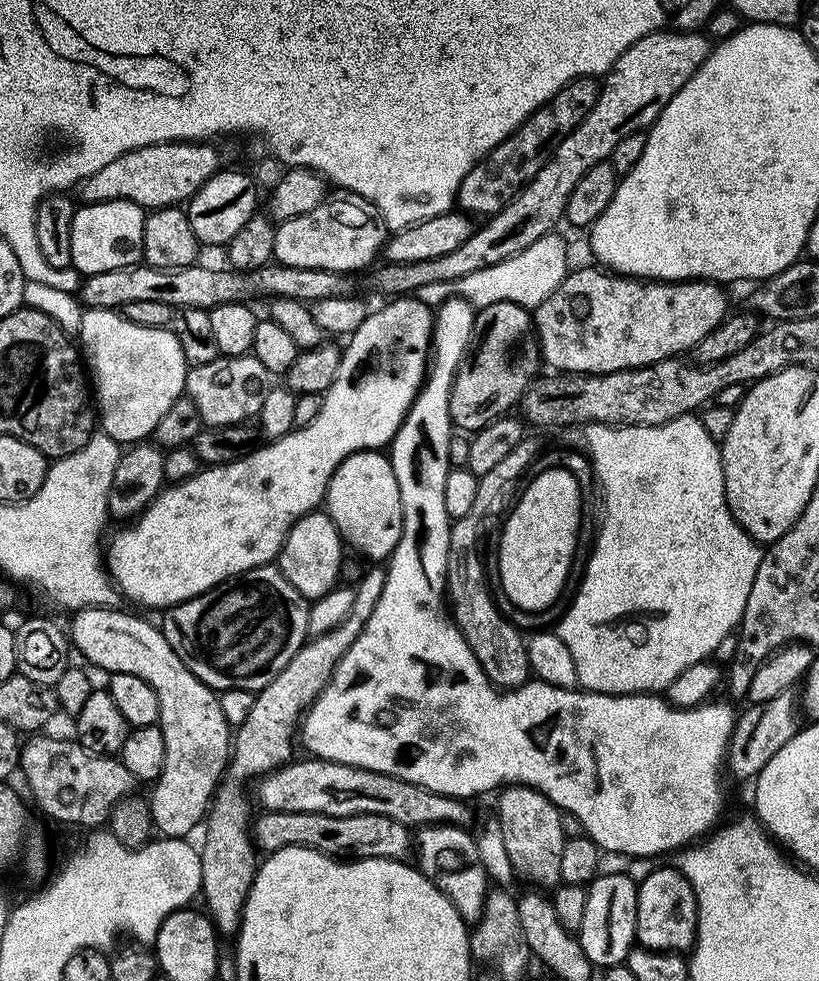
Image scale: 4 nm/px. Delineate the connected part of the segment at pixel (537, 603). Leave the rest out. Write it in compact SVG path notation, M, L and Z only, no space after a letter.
M561 468L538 472L531 478L533 480L525 486L520 501L513 506L500 536L500 588L514 607L524 612L540 612L559 598L568 572L573 571L572 559L582 531L582 493L575 476Z

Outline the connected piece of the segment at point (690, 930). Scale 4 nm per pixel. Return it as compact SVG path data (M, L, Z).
M653 867L636 890L636 944L649 952L684 954L695 945L698 906L690 882L679 868Z

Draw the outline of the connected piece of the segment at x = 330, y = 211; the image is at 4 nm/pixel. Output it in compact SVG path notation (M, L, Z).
M344 192L343 194L329 195L328 199L323 200L318 206L314 206L314 210L310 210L310 214L298 214L297 216L291 216L289 220L279 221L276 224L276 237L274 238L274 260L275 263L294 266L295 268L313 268L314 270L330 270L331 272L339 272L341 274L356 274L359 273L359 268L366 267L375 256L379 257L381 255L385 243L386 225L384 219L380 217L380 211L372 205L372 201L361 200L360 196L353 192Z

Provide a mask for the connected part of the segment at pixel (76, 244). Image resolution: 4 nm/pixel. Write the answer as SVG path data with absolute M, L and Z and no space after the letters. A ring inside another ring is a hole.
M116 200L104 203L85 203L77 207L72 223L72 233L66 248L72 255L71 267L84 276L93 276L106 270L141 263L142 230L145 209L132 201Z

